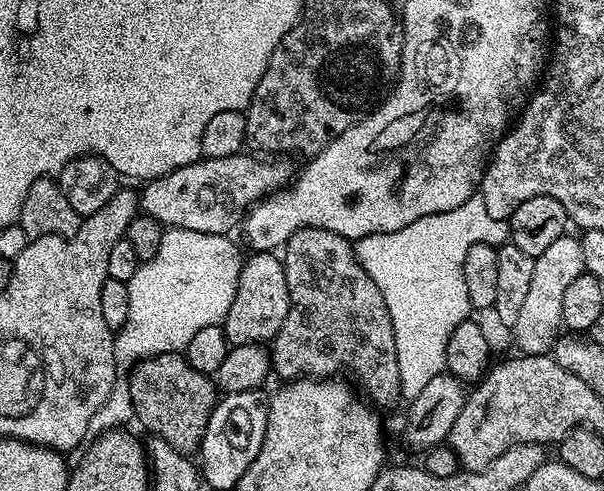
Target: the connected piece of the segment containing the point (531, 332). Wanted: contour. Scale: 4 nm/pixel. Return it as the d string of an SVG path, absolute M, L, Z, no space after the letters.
M566 233L553 241L537 259L534 259L534 274L530 281L530 290L518 321L510 329L510 335L516 338L516 351L521 355L547 355L555 348L556 340L562 335L562 301L566 298L566 289L574 277L585 274L580 239L572 233Z

